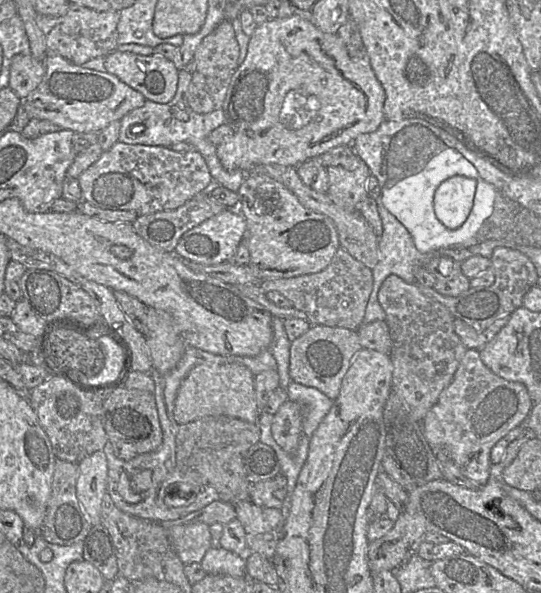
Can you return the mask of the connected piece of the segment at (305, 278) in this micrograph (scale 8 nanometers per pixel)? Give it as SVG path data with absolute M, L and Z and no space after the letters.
M339 247L330 264L321 272L300 275L291 278L267 279L260 281L261 291L267 294L277 291L286 297L293 307L304 312L308 322L313 325L340 327L357 331L363 324L366 306L373 288L373 270L351 256L345 249Z

